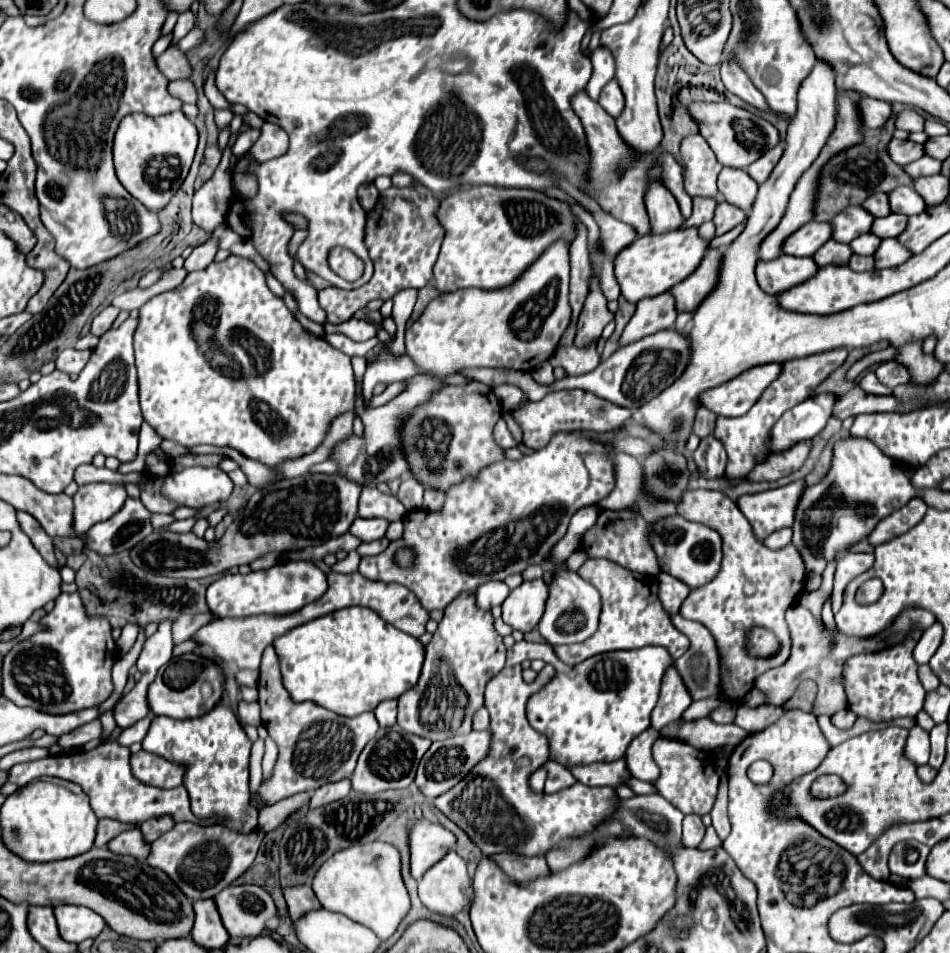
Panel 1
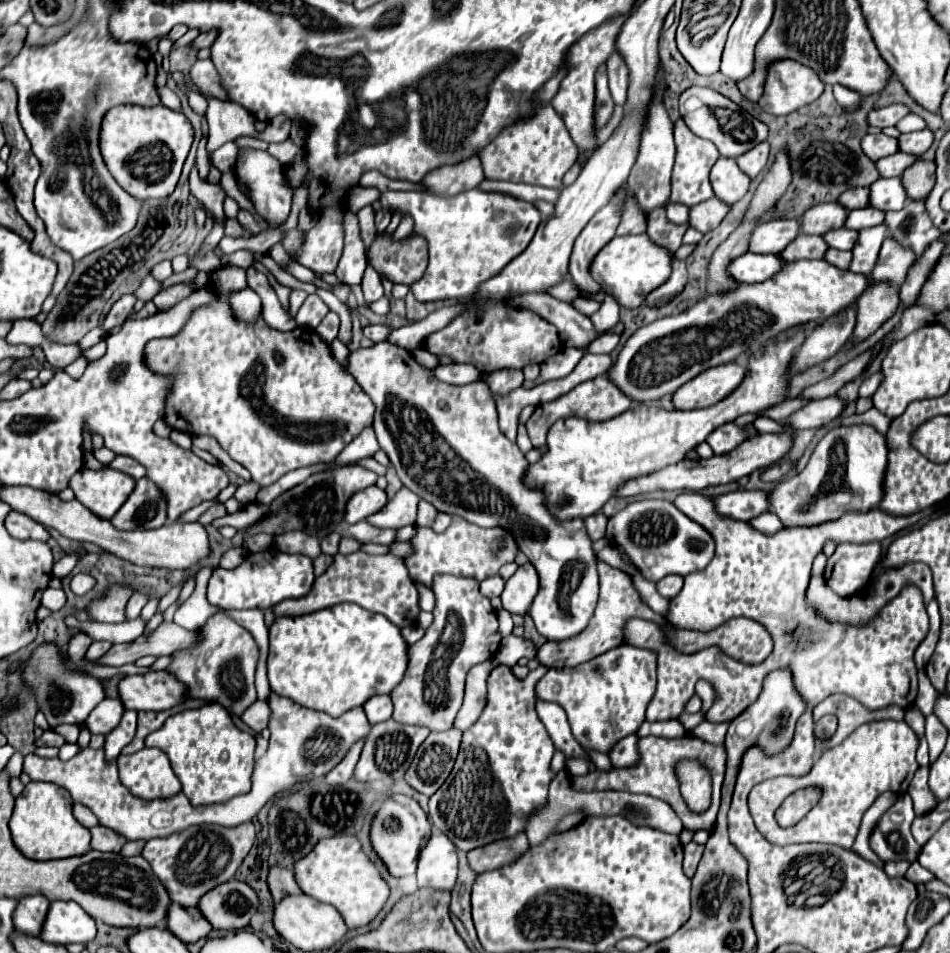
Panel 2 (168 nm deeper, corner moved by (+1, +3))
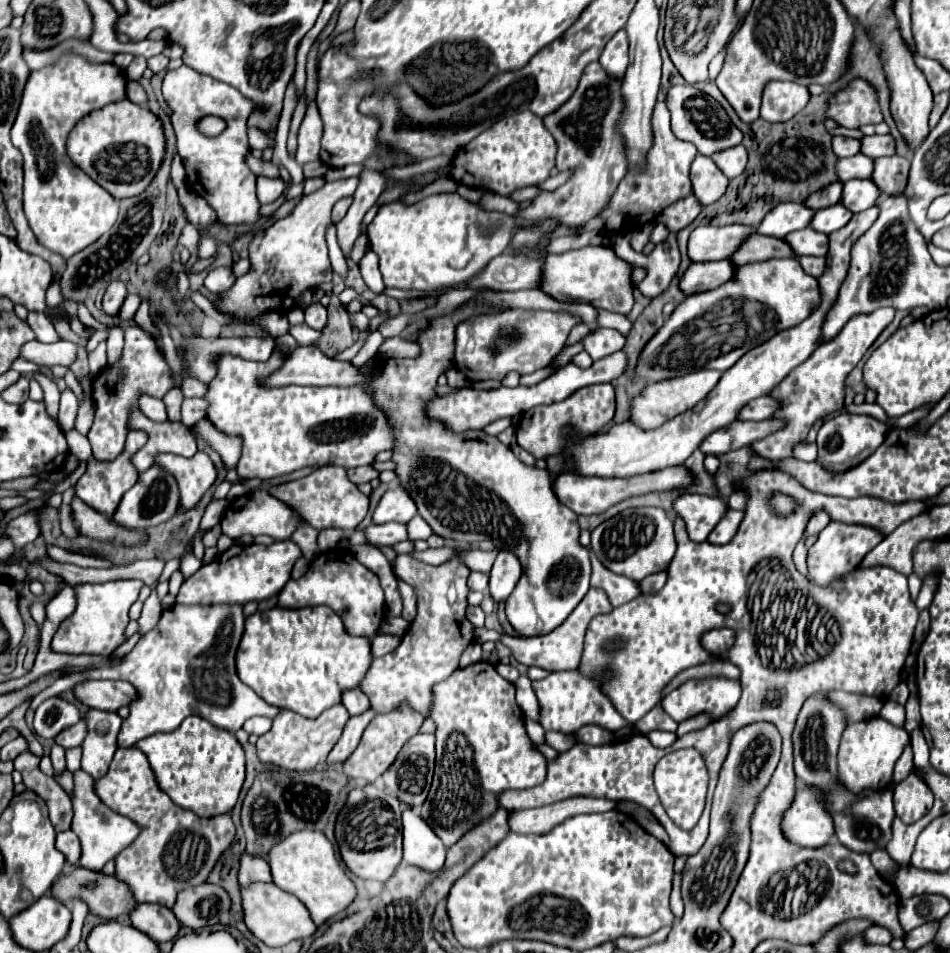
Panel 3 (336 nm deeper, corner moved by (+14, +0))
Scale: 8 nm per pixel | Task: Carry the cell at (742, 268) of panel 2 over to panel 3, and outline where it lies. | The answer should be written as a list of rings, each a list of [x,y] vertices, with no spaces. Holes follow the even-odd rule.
[[[720,260],[720,262],[704,262],[704,264],[690,264],[686,274],[682,276],[680,288],[684,294],[696,294],[706,292],[712,288],[722,286],[724,282],[732,280],[736,274],[736,266],[732,260]]]

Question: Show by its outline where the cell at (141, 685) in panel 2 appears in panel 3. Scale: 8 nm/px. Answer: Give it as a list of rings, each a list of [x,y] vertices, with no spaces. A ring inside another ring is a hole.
[[[90,680],[76,684],[74,694],[90,708],[116,712],[122,706],[132,704],[138,698],[138,692],[132,684],[122,680]]]

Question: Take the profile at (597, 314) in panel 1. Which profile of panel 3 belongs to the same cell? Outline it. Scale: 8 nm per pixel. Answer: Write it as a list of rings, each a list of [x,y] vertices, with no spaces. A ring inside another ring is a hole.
[[[598,62],[588,64],[584,76],[560,112],[544,116],[546,128],[558,142],[556,168],[568,170],[578,168],[576,174],[554,192],[540,194],[530,208],[520,210],[515,217],[525,219],[528,213],[540,212],[546,208],[546,216],[558,216],[570,230],[580,230],[588,220],[598,218],[608,206],[612,194],[616,192],[620,180],[626,176],[626,160],[622,150],[622,140],[616,136],[616,116],[620,116],[620,82],[612,80]]]

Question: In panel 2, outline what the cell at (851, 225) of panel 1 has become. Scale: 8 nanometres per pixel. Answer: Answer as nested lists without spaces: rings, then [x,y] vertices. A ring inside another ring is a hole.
[[[839,203],[813,205],[813,209],[807,209],[803,213],[803,217],[799,219],[801,233],[821,235],[831,229],[839,229],[839,227],[843,227],[845,217],[847,217],[847,209]]]

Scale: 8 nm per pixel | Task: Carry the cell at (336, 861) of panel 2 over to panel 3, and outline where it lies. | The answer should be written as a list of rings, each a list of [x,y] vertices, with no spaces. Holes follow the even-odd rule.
[[[294,832],[292,836],[280,840],[280,844],[272,848],[268,864],[272,868],[274,884],[300,898],[318,926],[344,912],[356,898],[354,882],[348,878],[344,866],[338,864],[336,848],[322,832]]]

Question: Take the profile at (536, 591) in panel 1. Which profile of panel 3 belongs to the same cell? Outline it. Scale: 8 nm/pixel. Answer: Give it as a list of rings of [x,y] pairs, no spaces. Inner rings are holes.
[[[500,552],[492,566],[492,574],[490,574],[492,600],[496,604],[506,602],[508,596],[514,592],[520,576],[522,576],[522,566],[516,560],[516,556],[512,556],[510,552]]]

